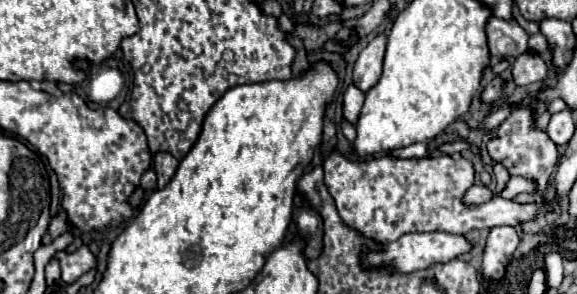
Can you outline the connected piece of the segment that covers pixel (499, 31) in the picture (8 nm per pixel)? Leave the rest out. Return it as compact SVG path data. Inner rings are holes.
M491 16L487 20L485 34L487 34L487 44L489 44L489 54L493 58L513 60L519 54L529 50L527 48L529 36L515 20L507 22L507 20Z

